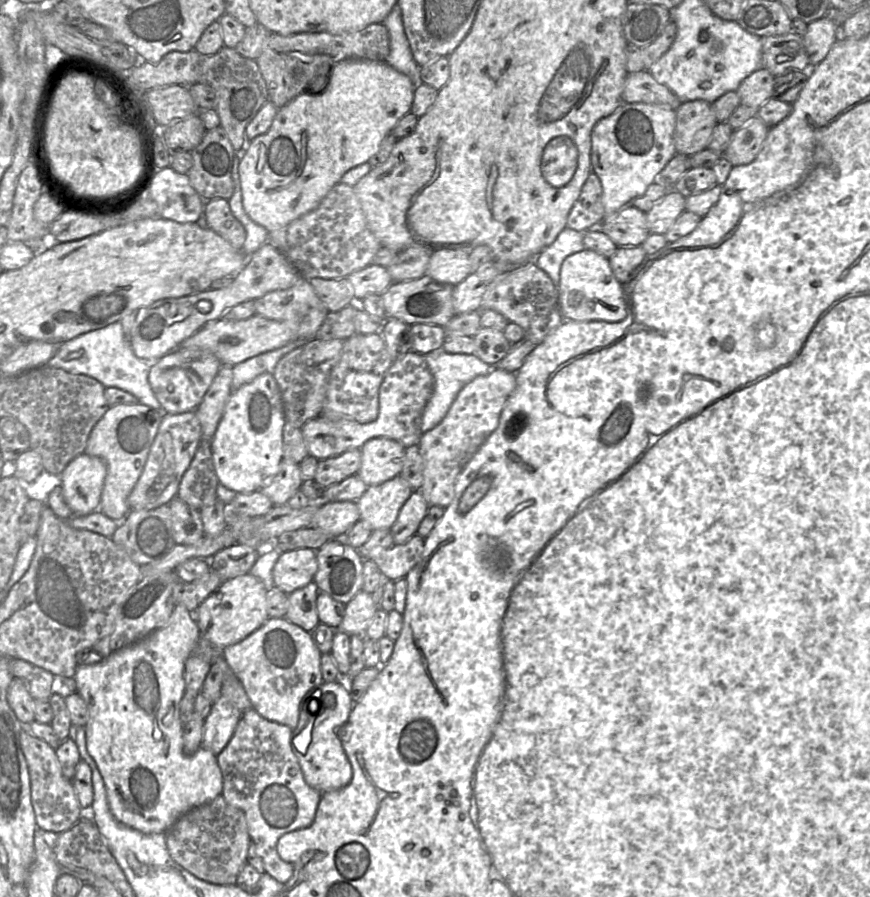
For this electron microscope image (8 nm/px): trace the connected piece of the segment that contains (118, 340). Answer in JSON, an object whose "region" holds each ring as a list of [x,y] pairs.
{"region":[[[117,321],[62,343],[45,366],[59,368],[71,374],[87,375],[99,381],[105,388],[115,387],[124,390],[135,396],[140,404],[159,413],[168,414],[163,412],[148,382],[150,368],[158,361],[159,359],[146,360],[136,357],[123,333],[121,322]]]}

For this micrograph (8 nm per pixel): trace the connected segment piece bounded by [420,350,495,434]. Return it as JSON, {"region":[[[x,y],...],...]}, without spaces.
{"region":[[[434,350],[424,356],[434,379],[434,389],[421,418],[420,427],[423,434],[436,427],[443,420],[458,393],[466,384],[495,369],[495,365],[487,364],[473,354],[450,354],[443,350]]]}

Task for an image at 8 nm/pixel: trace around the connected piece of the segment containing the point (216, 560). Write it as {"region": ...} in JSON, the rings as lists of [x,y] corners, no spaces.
{"region":[[[235,544],[217,552],[214,557],[201,559],[208,562],[224,583],[230,579],[248,574],[258,557],[259,552],[255,549]]]}

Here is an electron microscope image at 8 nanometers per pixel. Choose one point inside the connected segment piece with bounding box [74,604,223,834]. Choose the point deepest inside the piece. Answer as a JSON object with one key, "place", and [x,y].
{"place":[134,733]}

